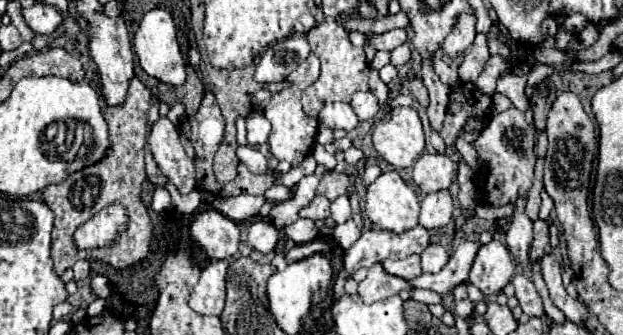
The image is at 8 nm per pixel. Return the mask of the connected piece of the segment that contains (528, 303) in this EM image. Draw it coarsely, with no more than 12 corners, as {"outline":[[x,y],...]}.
{"outline":[[524,274],[512,276],[520,308],[528,316],[544,316],[534,282]]}

